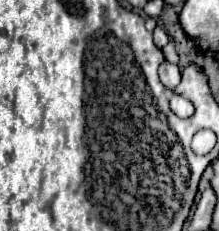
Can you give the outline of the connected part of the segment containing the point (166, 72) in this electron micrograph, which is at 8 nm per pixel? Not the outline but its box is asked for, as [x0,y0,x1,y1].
[160,63,182,89]

